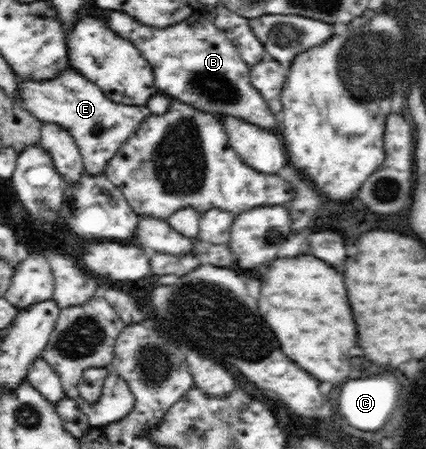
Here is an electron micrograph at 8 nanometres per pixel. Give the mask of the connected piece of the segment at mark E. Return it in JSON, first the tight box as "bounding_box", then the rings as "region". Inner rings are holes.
{"bounding_box":[17,68,152,176],"region":[[[73,68],[63,70],[57,78],[41,82],[25,82],[21,79],[17,86],[23,108],[37,120],[56,124],[73,137],[84,162],[84,172],[89,176],[104,174],[103,170],[121,145],[137,132],[141,122],[152,115],[145,106],[127,106],[113,102],[99,86],[89,82]]]}

